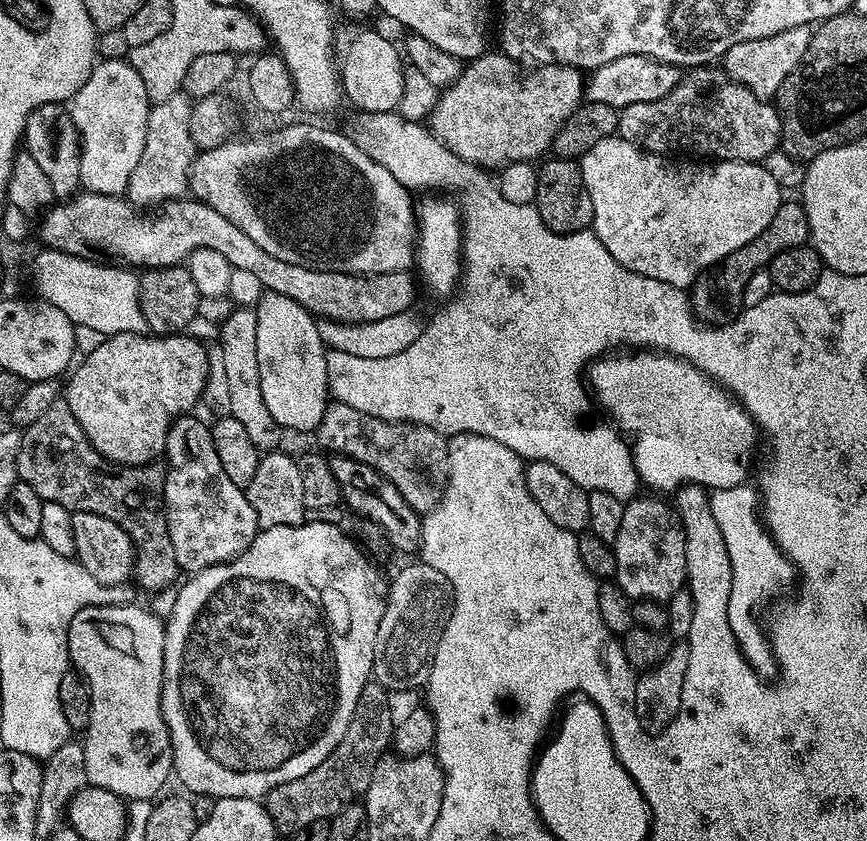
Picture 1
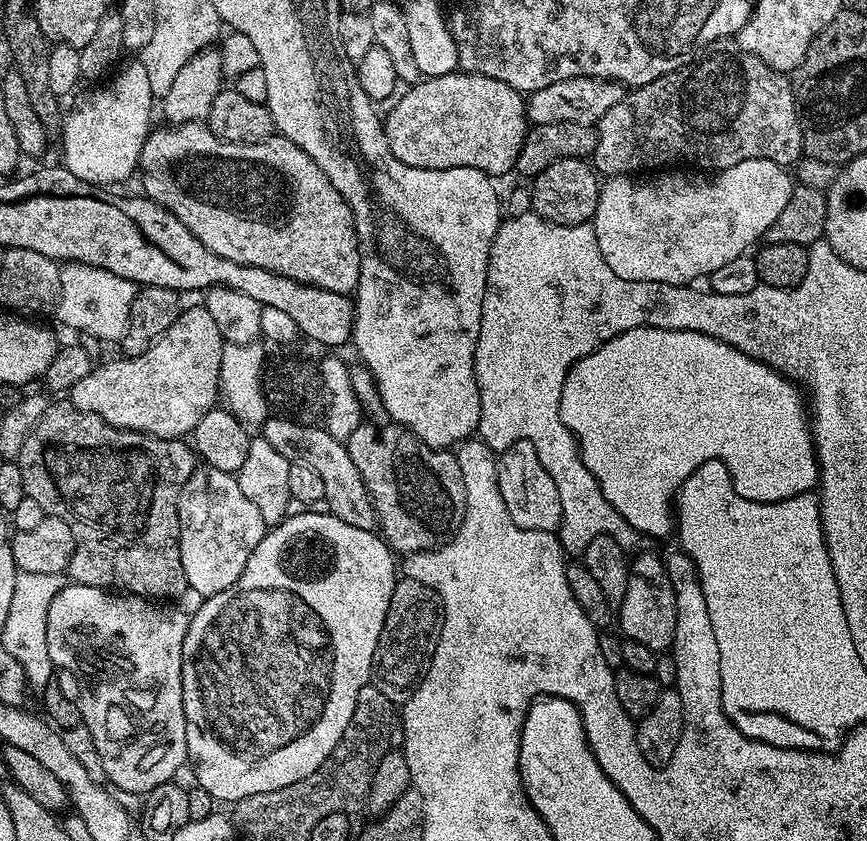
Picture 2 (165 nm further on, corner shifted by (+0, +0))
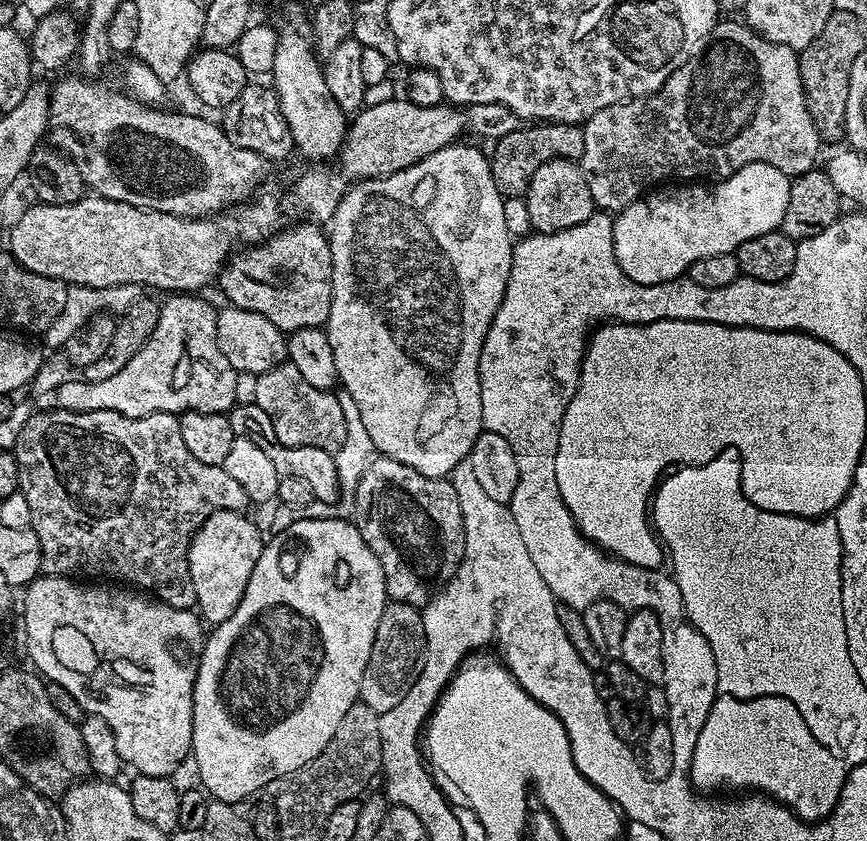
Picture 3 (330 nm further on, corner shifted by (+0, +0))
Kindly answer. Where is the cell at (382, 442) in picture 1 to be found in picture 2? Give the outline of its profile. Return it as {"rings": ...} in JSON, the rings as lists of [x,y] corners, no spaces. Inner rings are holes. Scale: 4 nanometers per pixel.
{"rings":[[[369,422],[358,425],[346,441],[350,462],[358,466],[362,482],[372,493],[372,504],[376,507],[379,531],[393,553],[429,552],[431,548],[448,543],[460,528],[466,502],[462,470],[458,470],[455,451],[427,448],[407,428],[402,428],[395,422],[388,422],[385,425],[385,428],[379,428],[378,425]]]}

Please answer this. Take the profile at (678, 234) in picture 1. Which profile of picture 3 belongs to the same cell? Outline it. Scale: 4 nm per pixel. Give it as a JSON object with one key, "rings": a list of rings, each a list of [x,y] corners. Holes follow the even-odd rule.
{"rings":[[[754,162],[750,166],[742,166],[742,170],[724,180],[684,182],[679,186],[664,186],[649,191],[643,198],[615,213],[612,222],[612,253],[622,274],[639,284],[661,284],[681,279],[688,268],[698,262],[698,258],[733,254],[738,246],[742,246],[742,242],[750,242],[750,238],[758,238],[758,234],[777,231],[786,214],[786,205],[790,203],[791,185],[792,180],[782,174],[782,170],[766,166],[766,162]]]}

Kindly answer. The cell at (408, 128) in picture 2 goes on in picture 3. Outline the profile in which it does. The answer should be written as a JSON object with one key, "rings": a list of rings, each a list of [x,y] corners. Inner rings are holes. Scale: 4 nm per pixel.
{"rings":[[[400,98],[380,100],[377,104],[371,104],[361,108],[351,117],[347,137],[338,153],[340,172],[336,168],[328,168],[332,166],[308,166],[312,168],[306,169],[293,182],[292,192],[285,194],[285,204],[280,201],[278,193],[261,191],[251,202],[235,205],[223,214],[191,217],[130,206],[126,202],[114,202],[95,194],[86,194],[78,202],[66,206],[36,202],[7,233],[7,251],[26,270],[42,274],[46,278],[63,280],[69,286],[81,284],[91,288],[113,288],[123,284],[139,284],[145,289],[161,288],[164,294],[199,293],[204,290],[200,288],[206,287],[211,280],[213,283],[219,277],[234,250],[241,246],[262,244],[277,230],[285,227],[284,208],[293,212],[296,218],[307,218],[312,222],[331,221],[334,210],[351,180],[376,180],[380,176],[406,170],[422,162],[422,158],[442,150],[447,144],[457,143],[461,139],[460,131],[463,133],[466,128],[465,113],[448,102],[434,106],[418,106],[407,98]]]}

